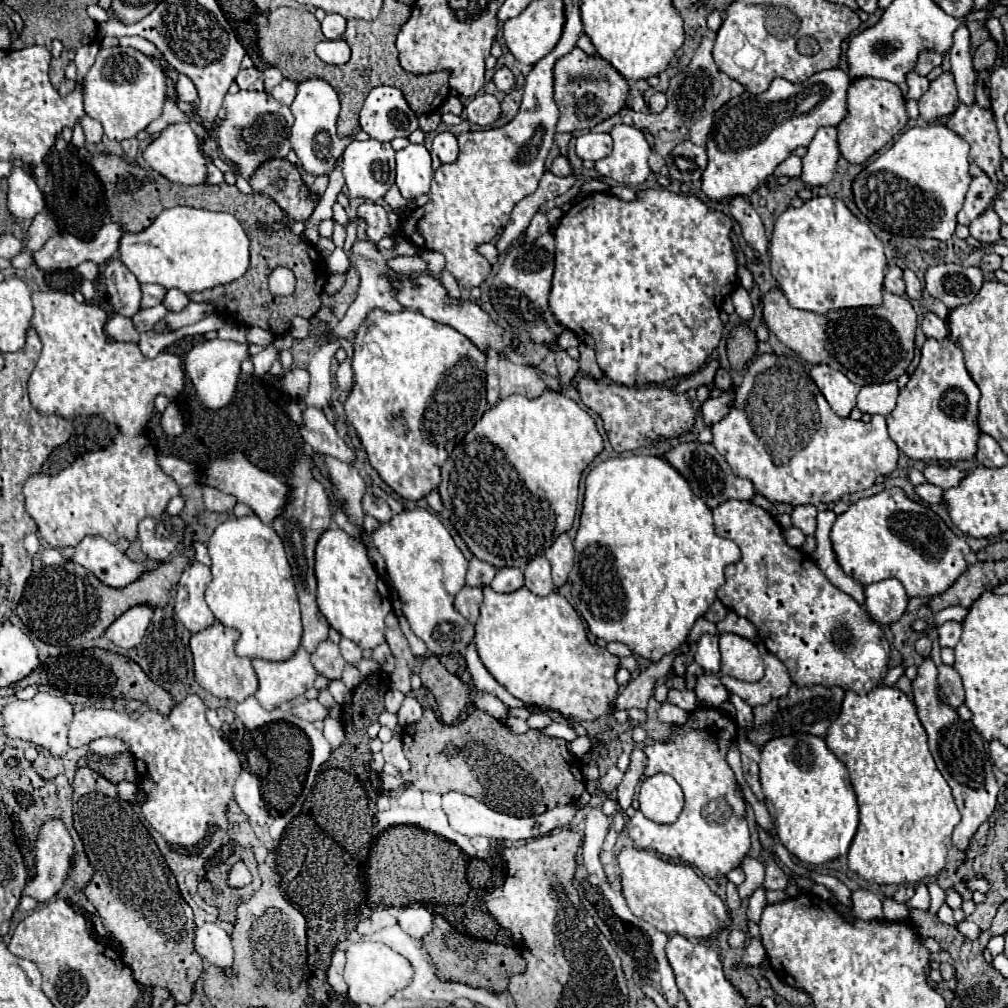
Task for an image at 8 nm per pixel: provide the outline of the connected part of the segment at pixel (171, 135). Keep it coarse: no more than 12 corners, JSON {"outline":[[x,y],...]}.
{"outline":[[188,123],[168,125],[142,153],[166,179],[204,185],[208,159]]}

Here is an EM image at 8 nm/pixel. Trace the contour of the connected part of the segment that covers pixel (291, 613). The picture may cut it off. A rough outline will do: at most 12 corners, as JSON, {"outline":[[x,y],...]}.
{"outline":[[216,527],[206,603],[236,653],[292,657],[300,607],[282,539]]}

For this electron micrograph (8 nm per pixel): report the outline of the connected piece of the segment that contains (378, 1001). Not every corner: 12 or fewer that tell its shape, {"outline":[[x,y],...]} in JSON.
{"outline":[[384,943],[346,949],[356,1005],[382,1007],[412,981],[412,965]]}

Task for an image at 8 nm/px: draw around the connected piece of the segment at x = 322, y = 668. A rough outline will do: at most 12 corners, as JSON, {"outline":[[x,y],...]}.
{"outline":[[332,641],[318,645],[312,665],[326,677],[342,677],[344,657]]}

